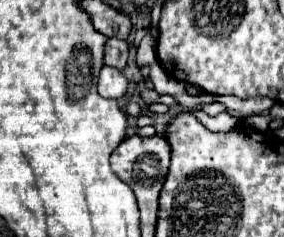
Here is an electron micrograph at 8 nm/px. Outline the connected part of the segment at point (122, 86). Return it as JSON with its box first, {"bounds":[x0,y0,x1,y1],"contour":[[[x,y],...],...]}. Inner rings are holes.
{"bounds":[97,65,127,99],"contour":[[[103,65],[101,73],[99,73],[99,81],[97,81],[97,91],[101,97],[119,99],[127,91],[127,79],[123,77],[123,73],[119,69]]]}

